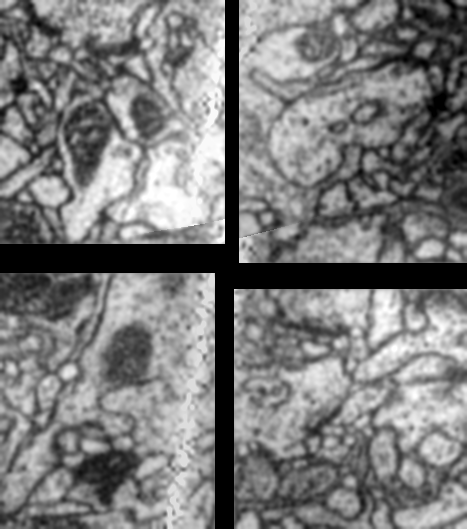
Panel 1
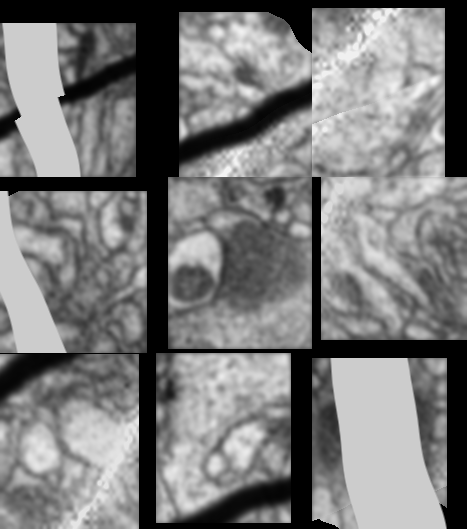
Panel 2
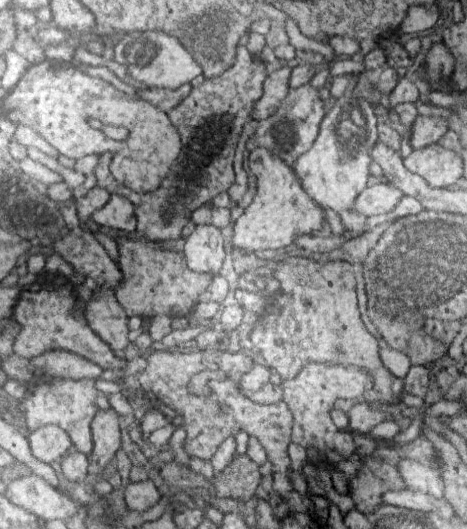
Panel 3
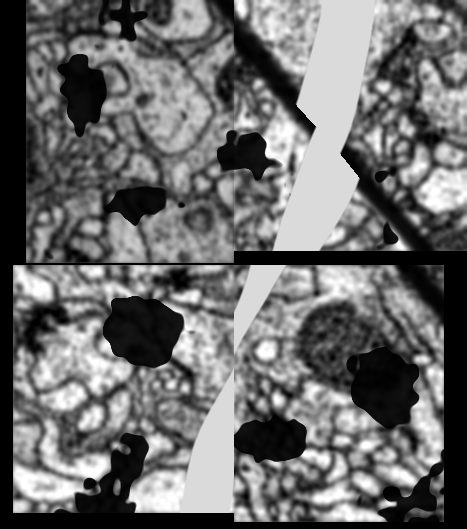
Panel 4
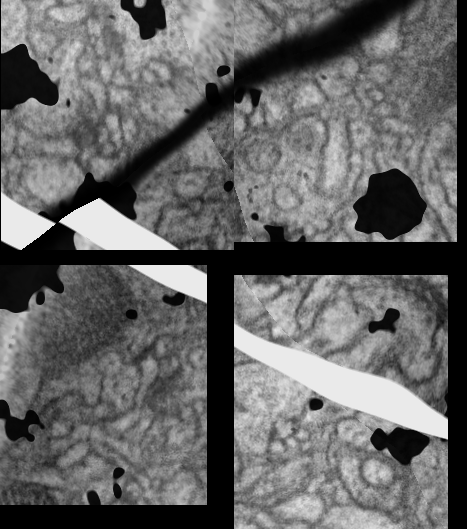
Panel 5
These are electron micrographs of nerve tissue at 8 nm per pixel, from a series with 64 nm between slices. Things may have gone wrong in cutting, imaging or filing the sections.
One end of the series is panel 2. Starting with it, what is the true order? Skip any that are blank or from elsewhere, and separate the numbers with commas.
2, 3, 1, 4, 5

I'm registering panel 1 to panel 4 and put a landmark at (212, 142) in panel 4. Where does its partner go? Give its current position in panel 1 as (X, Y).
(261, 175)

